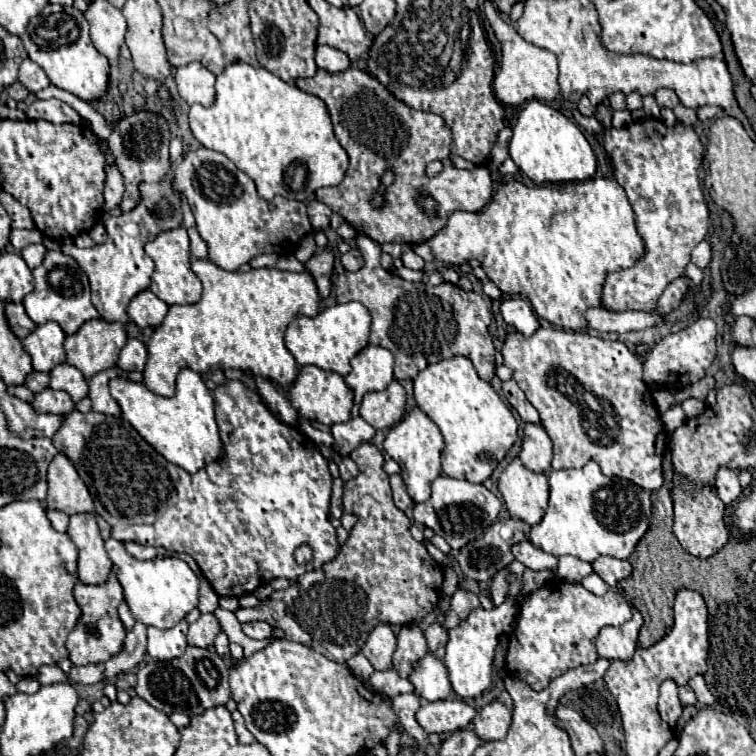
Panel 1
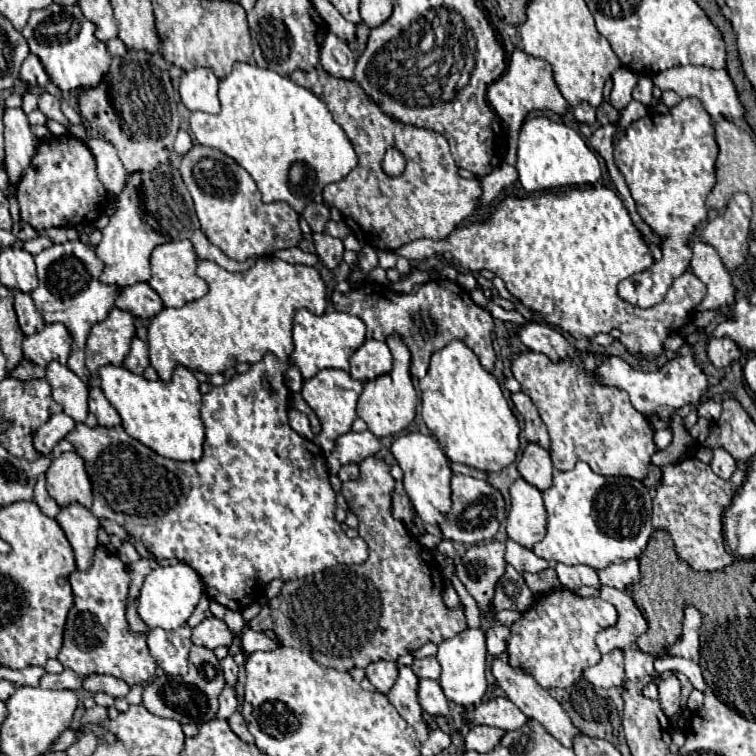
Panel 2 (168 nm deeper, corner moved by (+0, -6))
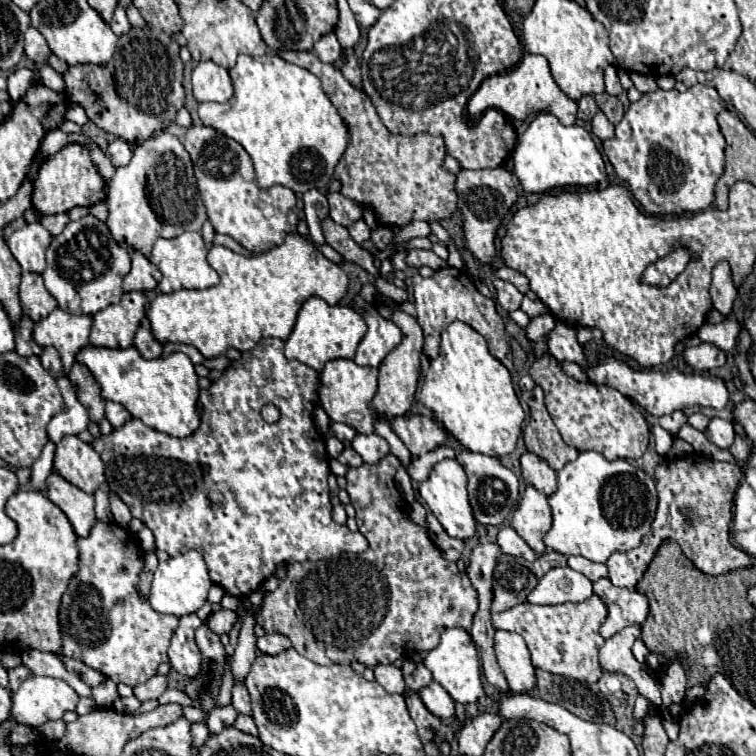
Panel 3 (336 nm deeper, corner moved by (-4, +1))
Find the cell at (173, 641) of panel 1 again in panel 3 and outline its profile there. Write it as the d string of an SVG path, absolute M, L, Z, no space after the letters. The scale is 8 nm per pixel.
M195 613L179 617L179 627L169 645L169 663L179 675L195 677L201 669L201 653L195 645L195 631L201 623L203 621Z

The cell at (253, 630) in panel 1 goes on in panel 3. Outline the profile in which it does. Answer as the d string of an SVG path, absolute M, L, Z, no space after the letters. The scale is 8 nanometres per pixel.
M269 633L269 635L263 635L263 637L257 639L257 647L259 647L261 653L275 655L275 653L281 653L281 651L289 649L291 641L281 633Z

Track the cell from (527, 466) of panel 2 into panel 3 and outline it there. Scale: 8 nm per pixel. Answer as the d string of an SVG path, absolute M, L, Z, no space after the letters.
M525 451L521 455L521 469L523 469L523 479L525 483L533 485L545 495L551 495L557 491L557 473L549 467L549 463L535 453Z

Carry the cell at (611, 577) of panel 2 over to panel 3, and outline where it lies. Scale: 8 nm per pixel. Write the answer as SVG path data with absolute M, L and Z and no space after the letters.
M699 455L665 459L663 463L659 463L655 471L657 493L659 493L659 507L655 521L639 547L623 553L613 553L609 557L605 565L609 569L611 583L627 589L635 587L637 581L643 577L649 561L653 559L657 547L665 539L675 539L681 545L685 557L707 575L721 575L733 569L749 567L751 565L749 555L733 547L729 541L729 523L733 519L731 505L741 475L743 471L735 463L711 461Z

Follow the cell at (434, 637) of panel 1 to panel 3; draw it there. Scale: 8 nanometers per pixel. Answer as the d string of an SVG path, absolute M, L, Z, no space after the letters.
M417 663L415 673L411 673L411 677L407 679L407 691L405 691L403 695L407 697L409 691L421 691L421 689L423 689L427 683L431 683L431 681L433 681L433 675L429 673L429 669L425 669L423 663Z

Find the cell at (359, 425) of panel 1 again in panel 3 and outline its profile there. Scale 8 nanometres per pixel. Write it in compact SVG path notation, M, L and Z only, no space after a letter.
M357 433L355 439L351 441L351 447L363 457L365 463L377 463L381 457L385 457L389 453L387 441L383 437L379 437L377 433L371 433L371 435Z

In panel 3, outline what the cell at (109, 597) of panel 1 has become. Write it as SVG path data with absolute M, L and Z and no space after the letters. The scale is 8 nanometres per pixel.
M97 521L89 537L77 539L77 547L79 547L79 571L71 579L59 611L61 637L63 637L61 655L83 661L85 665L101 671L115 683L125 683L129 687L145 683L149 677L155 675L161 663L169 661L167 647L173 631L177 629L177 617L153 611L149 603L139 597L137 579L143 569L143 557L137 549L137 537L133 545L131 533L127 533L121 525Z

